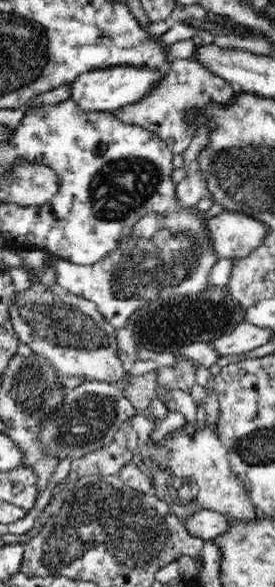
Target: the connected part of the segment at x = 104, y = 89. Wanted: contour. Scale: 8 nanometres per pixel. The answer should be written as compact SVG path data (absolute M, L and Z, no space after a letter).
M111 66L104 70L93 70L77 76L70 84L70 101L78 109L91 112L113 112L115 108L125 107L126 104L137 103L146 95L158 80L162 71L154 73L151 69L137 66Z

